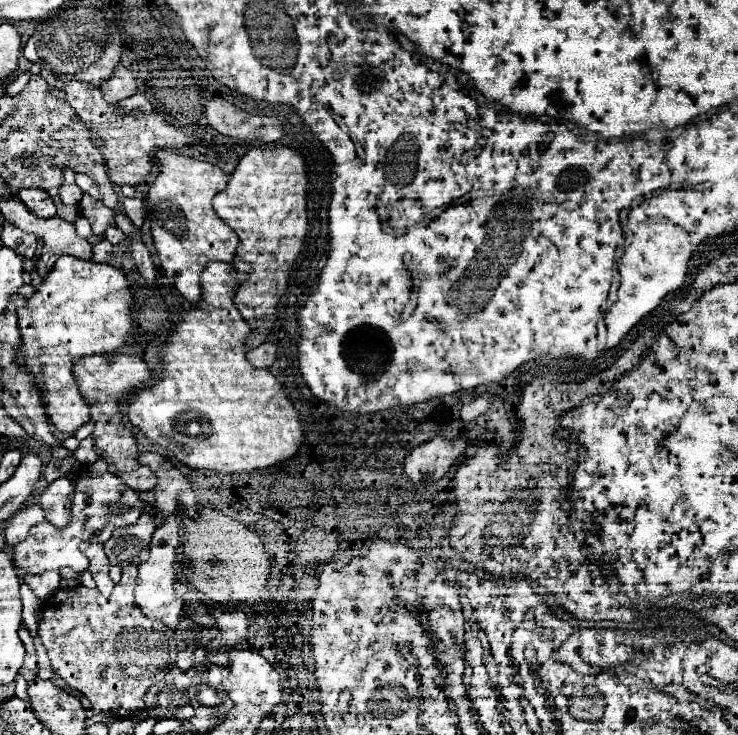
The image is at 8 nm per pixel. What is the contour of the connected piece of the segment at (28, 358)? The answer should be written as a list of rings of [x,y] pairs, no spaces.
[[[60,257],[54,263],[54,269],[34,289],[32,297],[26,299],[26,305],[16,311],[20,341],[22,341],[22,347],[16,355],[16,363],[22,367],[22,371],[34,377],[34,385],[38,387],[42,405],[46,407],[46,417],[58,431],[74,433],[80,425],[90,421],[90,407],[80,397],[72,375],[72,357],[112,353],[120,349],[132,329],[130,303],[132,303],[132,293],[122,271],[104,263],[84,261],[76,257]]]

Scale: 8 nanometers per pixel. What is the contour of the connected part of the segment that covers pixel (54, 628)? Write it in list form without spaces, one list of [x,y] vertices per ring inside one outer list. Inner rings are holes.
[[[134,565],[124,567],[120,583],[114,587],[110,597],[102,597],[98,589],[86,589],[82,585],[74,589],[60,589],[50,595],[44,603],[44,619],[38,623],[38,635],[48,651],[52,661],[52,671],[62,677],[70,689],[84,693],[90,699],[92,709],[96,713],[114,713],[114,715],[130,715],[144,709],[144,693],[150,685],[160,683],[170,673],[170,667],[176,663],[178,647],[174,641],[174,631],[164,627],[160,621],[152,621],[136,609],[134,601],[134,585],[136,585],[138,569]]]

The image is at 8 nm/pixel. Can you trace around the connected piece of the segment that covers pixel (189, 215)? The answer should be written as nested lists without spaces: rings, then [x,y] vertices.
[[[158,151],[156,161],[160,165],[160,171],[146,193],[146,213],[150,215],[154,247],[156,247],[160,265],[164,273],[174,281],[174,287],[182,293],[184,299],[188,299],[190,303],[196,303],[200,299],[200,273],[204,271],[204,267],[210,261],[232,261],[236,253],[236,245],[238,245],[236,233],[226,223],[222,223],[212,211],[212,197],[226,189],[228,175],[216,165],[210,165],[200,159],[184,157],[172,151]]]

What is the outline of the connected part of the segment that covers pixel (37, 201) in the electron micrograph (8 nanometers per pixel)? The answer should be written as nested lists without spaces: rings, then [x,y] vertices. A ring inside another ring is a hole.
[[[20,189],[16,193],[16,197],[36,215],[36,217],[54,217],[56,215],[56,207],[50,199],[50,195],[44,189]]]

